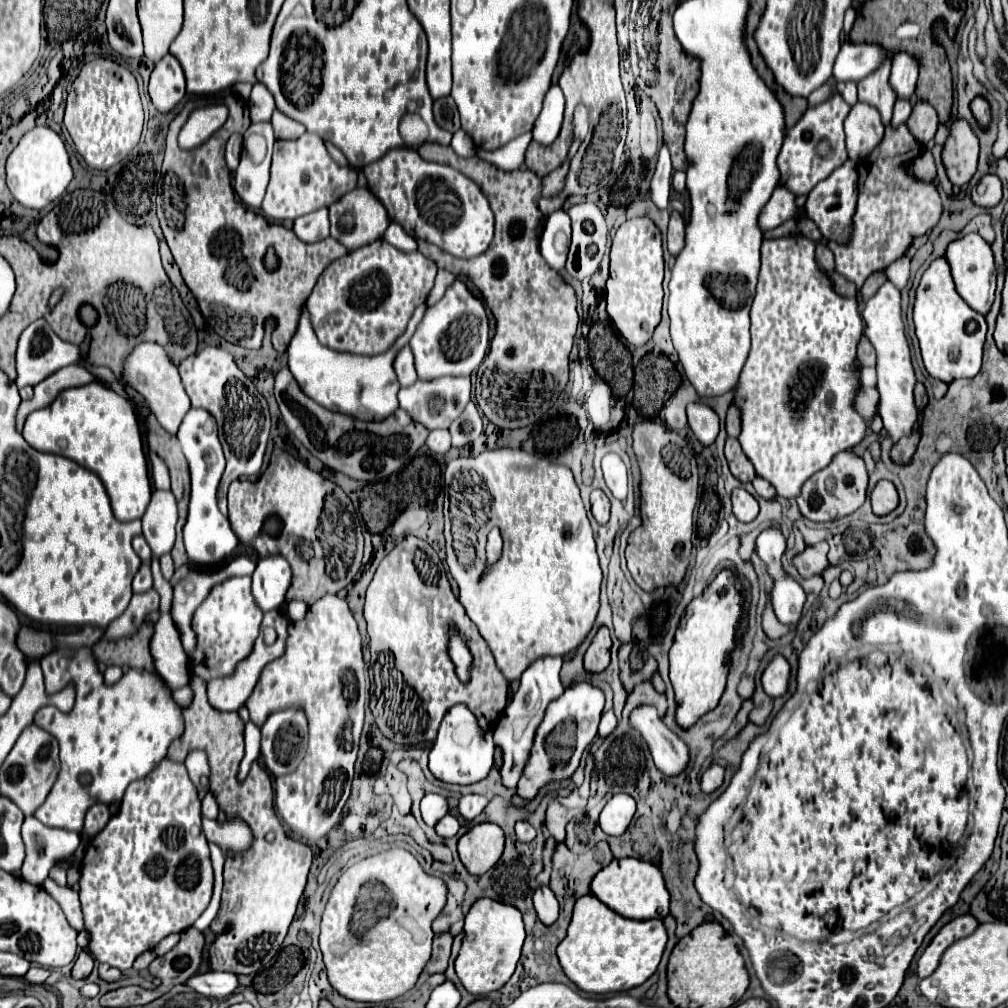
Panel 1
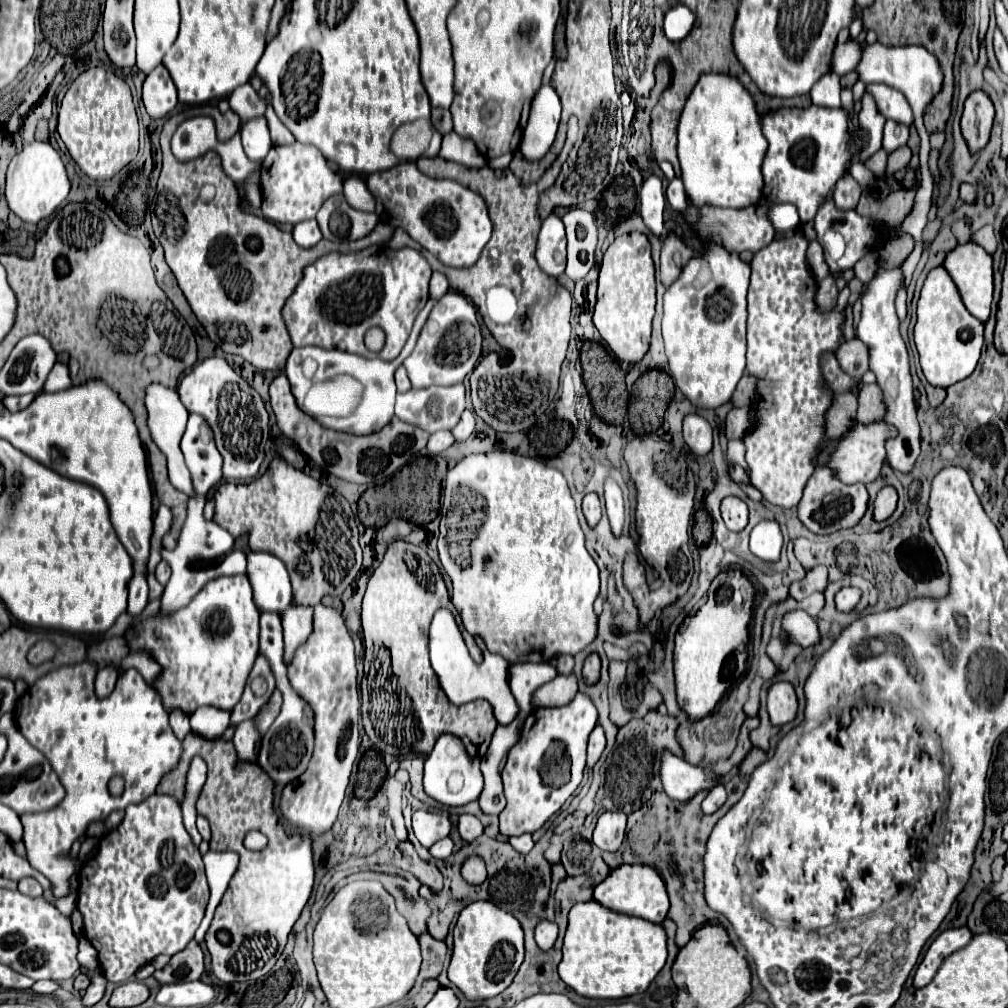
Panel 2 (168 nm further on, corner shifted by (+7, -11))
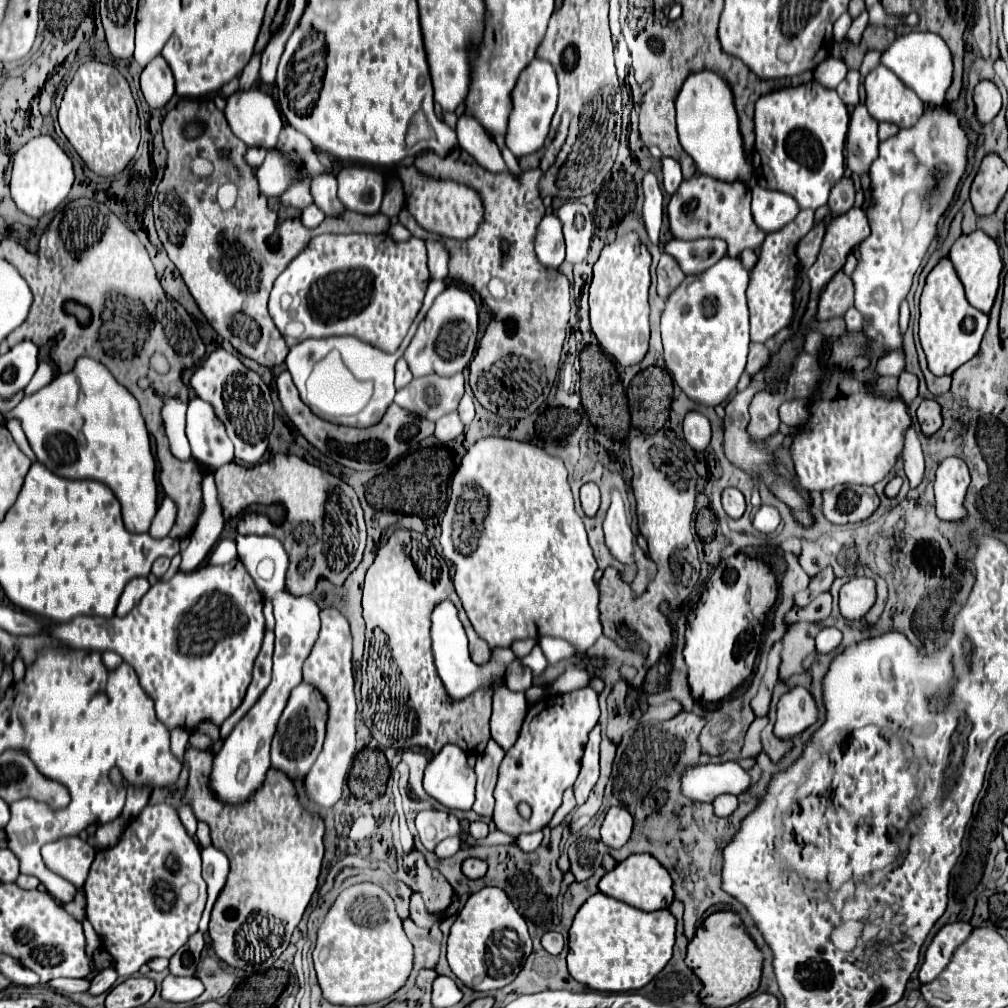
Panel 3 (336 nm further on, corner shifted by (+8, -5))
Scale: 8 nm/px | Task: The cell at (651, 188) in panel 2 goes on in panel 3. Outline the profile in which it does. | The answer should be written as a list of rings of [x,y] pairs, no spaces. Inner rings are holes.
[[[646,173],[644,181],[644,223],[646,223],[646,231],[652,243],[658,245],[658,233],[662,227],[662,215],[664,215],[664,203],[662,203],[662,191],[658,187],[656,175],[654,173]]]

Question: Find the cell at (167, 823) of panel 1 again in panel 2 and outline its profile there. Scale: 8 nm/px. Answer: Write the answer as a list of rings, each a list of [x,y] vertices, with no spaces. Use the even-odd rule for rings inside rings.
[[[153,793],[149,795],[147,799],[143,799],[141,803],[133,803],[125,809],[125,817],[121,821],[121,825],[117,829],[113,829],[111,833],[107,833],[105,837],[101,837],[99,845],[97,845],[97,851],[83,863],[81,871],[79,871],[79,891],[77,891],[77,909],[81,911],[83,915],[83,933],[85,937],[89,939],[89,943],[97,949],[99,953],[99,965],[101,965],[101,971],[105,975],[107,981],[111,983],[125,983],[129,981],[135,971],[147,963],[151,963],[157,955],[165,953],[165,955],[175,955],[177,951],[181,951],[195,935],[201,919],[203,919],[203,913],[205,913],[205,907],[207,907],[207,901],[209,901],[209,887],[207,887],[207,879],[205,879],[205,869],[203,869],[203,861],[201,861],[201,853],[199,849],[193,845],[189,833],[185,831],[183,827],[183,819],[181,819],[181,807],[179,807],[179,801],[173,797],[173,795],[161,795],[161,793]]]

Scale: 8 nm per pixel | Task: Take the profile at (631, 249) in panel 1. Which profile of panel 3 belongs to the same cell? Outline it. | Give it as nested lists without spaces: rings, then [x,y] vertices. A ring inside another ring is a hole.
[[[626,233],[602,249],[590,283],[590,325],[600,347],[624,367],[640,363],[648,351],[648,287],[650,253],[636,233]]]

